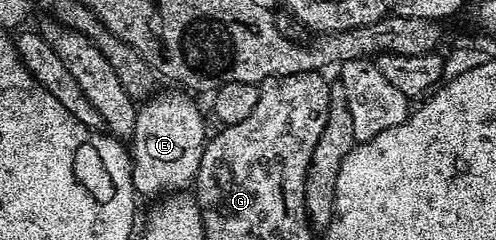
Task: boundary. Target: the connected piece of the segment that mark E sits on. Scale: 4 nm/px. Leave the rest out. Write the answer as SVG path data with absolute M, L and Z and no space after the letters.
M183 92L175 93L179 94L156 93L138 107L135 115L135 133L133 135L135 147L132 145L129 150L131 179L135 185L136 195L159 194L155 196L167 196L172 192L182 191L194 183L195 174L199 171L203 148L209 137L209 130L203 127L203 118L199 115L198 108L186 98L188 95Z

